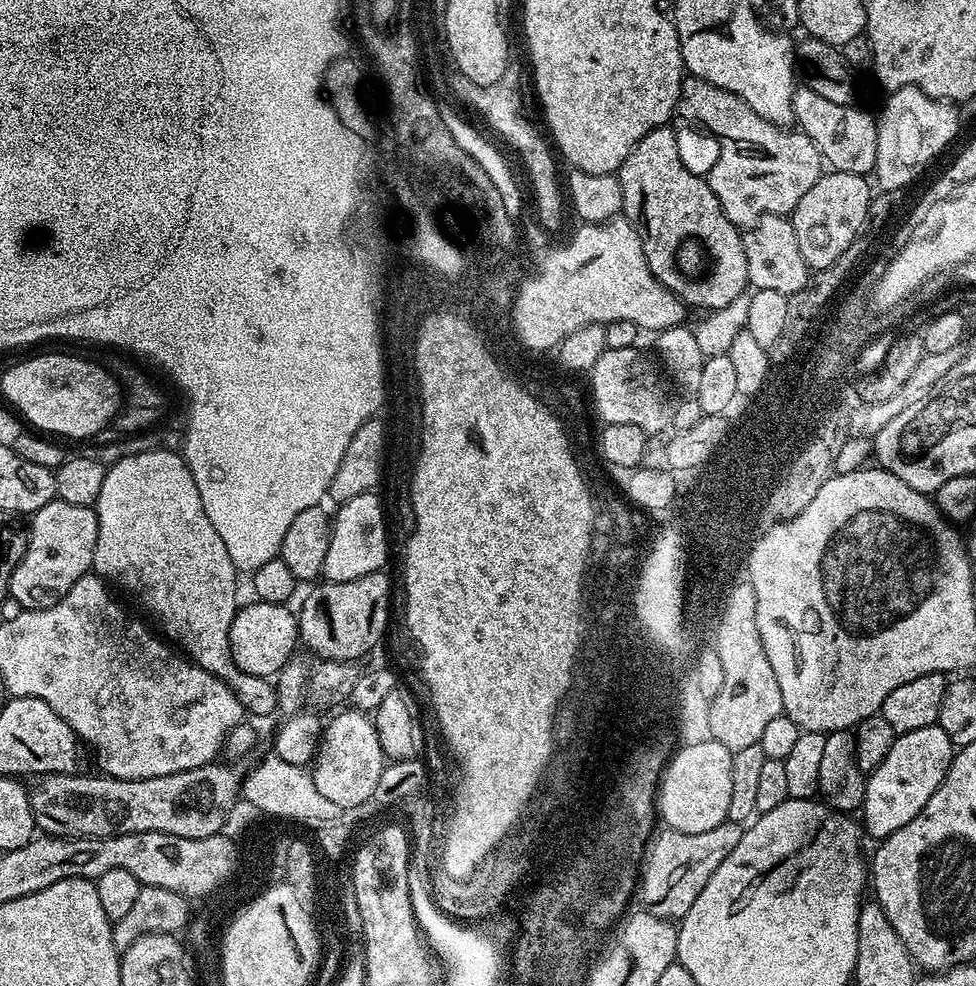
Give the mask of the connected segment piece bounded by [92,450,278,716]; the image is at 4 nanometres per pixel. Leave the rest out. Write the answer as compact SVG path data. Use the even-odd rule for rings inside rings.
M154 450L122 458L122 462L108 468L106 482L102 482L102 494L98 494L94 507L98 522L98 542L92 559L95 575L101 578L116 576L117 582L152 615L151 623L193 664L219 678L236 695L245 713L268 716L277 711L273 681L267 676L238 670L230 654L230 626L238 611L238 569L234 562L230 562L226 542L218 538L218 530L214 530L210 518L206 518L206 510L202 510L202 498L198 486L194 486L194 474L190 474L183 455Z

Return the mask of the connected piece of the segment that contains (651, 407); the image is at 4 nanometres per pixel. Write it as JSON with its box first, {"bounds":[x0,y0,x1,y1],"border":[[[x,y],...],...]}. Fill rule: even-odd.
{"bounds":[590,347,670,434],"border":[[[639,347],[626,350],[605,349],[590,371],[590,404],[591,407],[592,404],[596,407],[596,412],[604,424],[638,426],[645,434],[653,434],[652,432],[660,432],[664,427],[669,427],[670,404],[664,401],[660,376],[656,373],[657,365],[652,365],[640,351]]]}

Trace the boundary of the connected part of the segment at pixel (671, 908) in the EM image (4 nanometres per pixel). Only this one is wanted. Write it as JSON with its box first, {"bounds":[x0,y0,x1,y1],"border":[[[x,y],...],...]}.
{"bounds":[638,819,743,919],"border":[[[730,819],[719,823],[711,830],[704,830],[699,834],[686,834],[669,827],[661,829],[651,843],[645,864],[647,860],[648,862],[644,868],[643,876],[640,876],[638,896],[642,898],[643,904],[641,905],[645,908],[645,911],[664,919],[683,919],[689,912],[690,906],[694,904],[695,898],[698,898],[698,894],[702,892],[703,886],[706,886],[706,882],[710,880],[710,876],[718,870],[730,851],[738,846],[743,829],[743,825],[734,823]]]}

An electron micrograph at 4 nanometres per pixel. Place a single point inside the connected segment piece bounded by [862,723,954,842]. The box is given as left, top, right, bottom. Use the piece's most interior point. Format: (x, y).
(894, 793)

